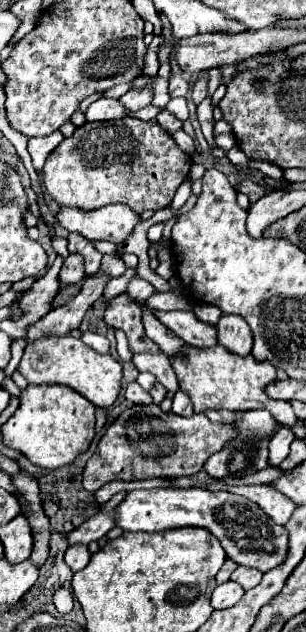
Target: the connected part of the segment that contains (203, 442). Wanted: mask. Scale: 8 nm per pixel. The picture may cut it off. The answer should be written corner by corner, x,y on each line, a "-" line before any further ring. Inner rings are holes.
152,413
152,415
120,415
116,421
104,427
104,433
96,445
96,455
92,455
84,469
84,489
96,491
104,483
120,479
120,481
134,481
134,479
152,479
152,477
166,477
176,479
184,475
198,473
204,465
204,461
220,451
226,441
230,441
236,435
236,429
222,423
212,423
204,415
192,415
188,419
178,417
174,413

